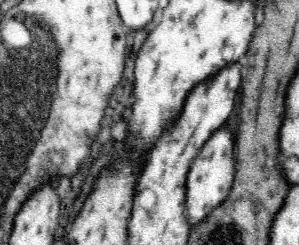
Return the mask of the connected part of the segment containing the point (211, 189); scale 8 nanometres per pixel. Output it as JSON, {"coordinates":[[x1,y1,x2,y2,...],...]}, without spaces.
{"coordinates":[[222,126,210,136,209,141,192,161,186,179,186,213,184,213,191,225,190,229,204,223,209,213,229,196,235,175,235,145,236,139,232,136,232,130,228,126]]}

